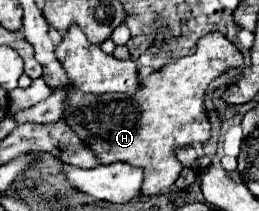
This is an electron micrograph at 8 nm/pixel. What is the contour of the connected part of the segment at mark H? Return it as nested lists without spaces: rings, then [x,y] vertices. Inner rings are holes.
[[[218,31],[204,35],[198,41],[198,49],[194,55],[182,57],[166,67],[162,67],[156,73],[150,73],[146,79],[138,81],[138,91],[134,95],[128,93],[104,93],[104,95],[92,95],[92,93],[80,93],[70,91],[70,95],[64,101],[64,115],[62,119],[68,123],[68,127],[80,137],[84,145],[88,145],[96,159],[102,165],[108,163],[128,163],[134,167],[140,167],[144,171],[142,181],[142,195],[160,195],[162,191],[170,189],[174,181],[178,179],[182,165],[178,163],[174,155],[174,147],[180,145],[194,145],[194,143],[206,143],[210,139],[210,121],[206,119],[206,113],[202,111],[204,103],[204,91],[210,81],[214,81],[218,75],[222,75],[230,67],[242,65],[242,53]]]

